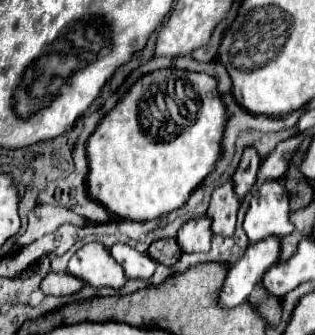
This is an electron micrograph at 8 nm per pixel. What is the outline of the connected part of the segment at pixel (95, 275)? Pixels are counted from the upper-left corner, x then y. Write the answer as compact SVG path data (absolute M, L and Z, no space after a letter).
M91 242L77 250L75 256L69 260L67 272L71 276L79 276L79 280L93 288L109 286L117 290L127 282L119 264L111 260L109 250L97 242Z

